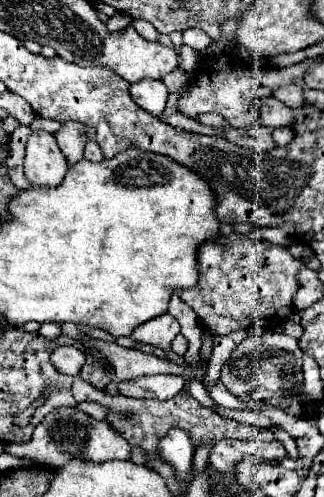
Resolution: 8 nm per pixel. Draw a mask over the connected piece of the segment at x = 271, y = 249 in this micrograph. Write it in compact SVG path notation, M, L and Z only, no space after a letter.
M232 232L228 236L220 236L214 240L206 240L198 246L198 282L196 286L182 290L180 298L196 312L200 324L204 330L216 336L228 336L234 330L250 328L254 322L264 320L266 328L278 328L280 322L286 322L292 316L292 296L298 288L296 272L304 266L300 260L296 260L288 248L271 244L270 242L258 239L254 240L250 234L236 234Z

